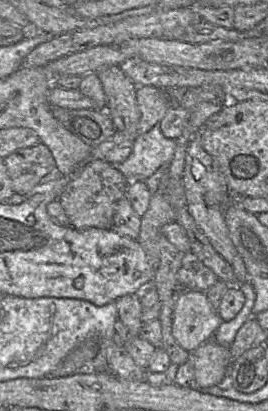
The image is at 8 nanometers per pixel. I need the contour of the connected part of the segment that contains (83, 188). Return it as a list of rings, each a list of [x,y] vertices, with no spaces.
[[[91,159],[71,176],[58,201],[69,219],[70,227],[110,229],[116,203],[125,197],[128,185],[129,181],[111,163],[105,159]]]

